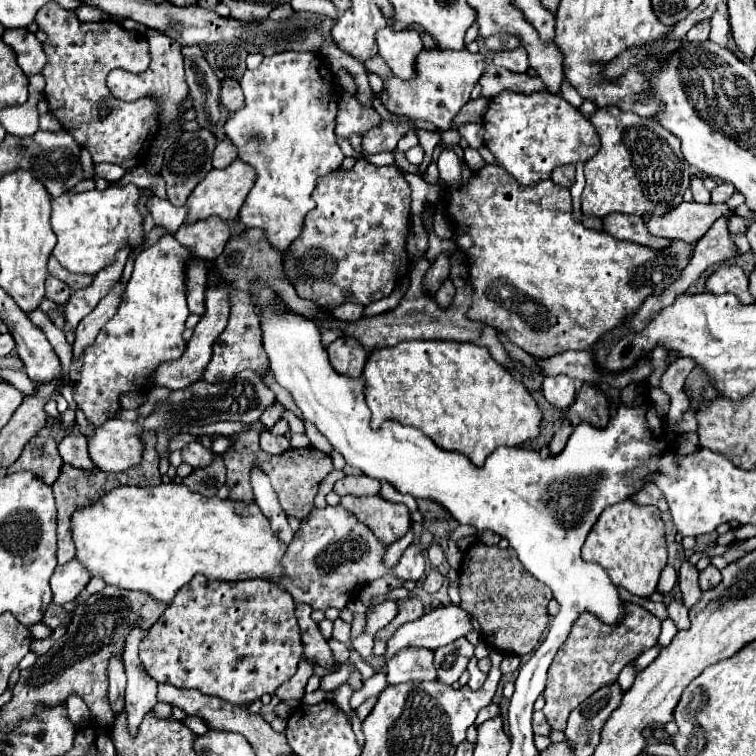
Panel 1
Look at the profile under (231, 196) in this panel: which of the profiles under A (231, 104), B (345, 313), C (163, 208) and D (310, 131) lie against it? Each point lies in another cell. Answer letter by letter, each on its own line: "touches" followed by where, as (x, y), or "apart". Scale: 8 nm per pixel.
A: apart
B: apart
C: touches (186, 213)
D: touches (252, 186)

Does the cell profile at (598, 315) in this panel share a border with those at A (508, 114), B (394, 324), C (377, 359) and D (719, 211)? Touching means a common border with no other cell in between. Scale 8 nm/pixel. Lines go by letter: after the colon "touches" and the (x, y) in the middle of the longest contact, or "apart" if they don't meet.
A: touches (517, 180)
B: touches (470, 298)
C: apart
D: touches (683, 240)

